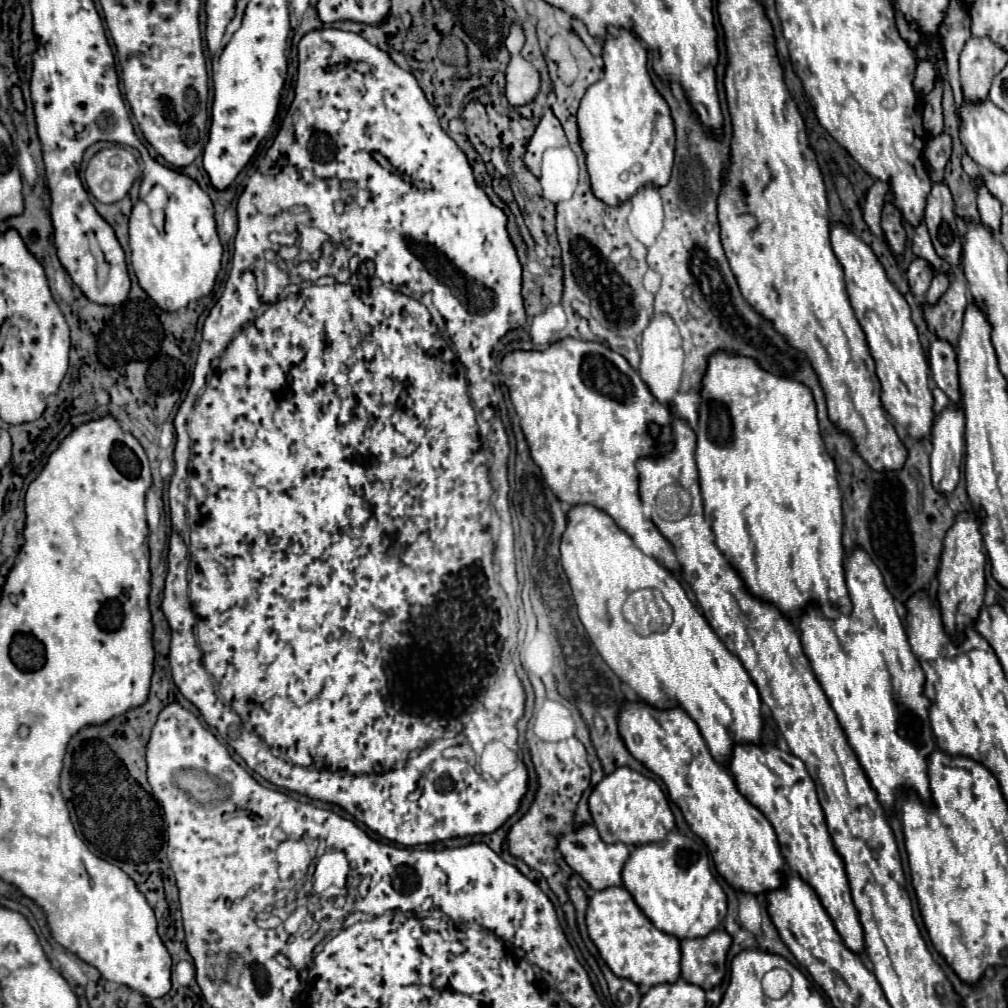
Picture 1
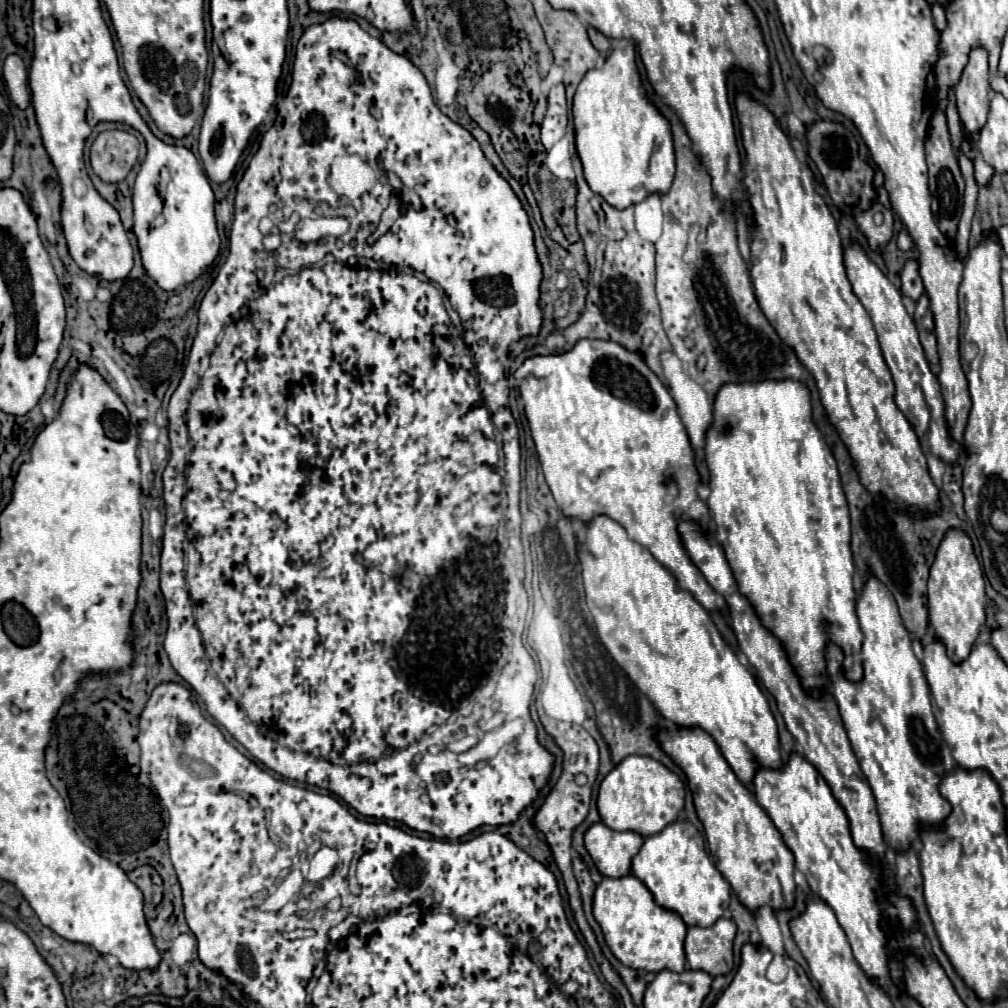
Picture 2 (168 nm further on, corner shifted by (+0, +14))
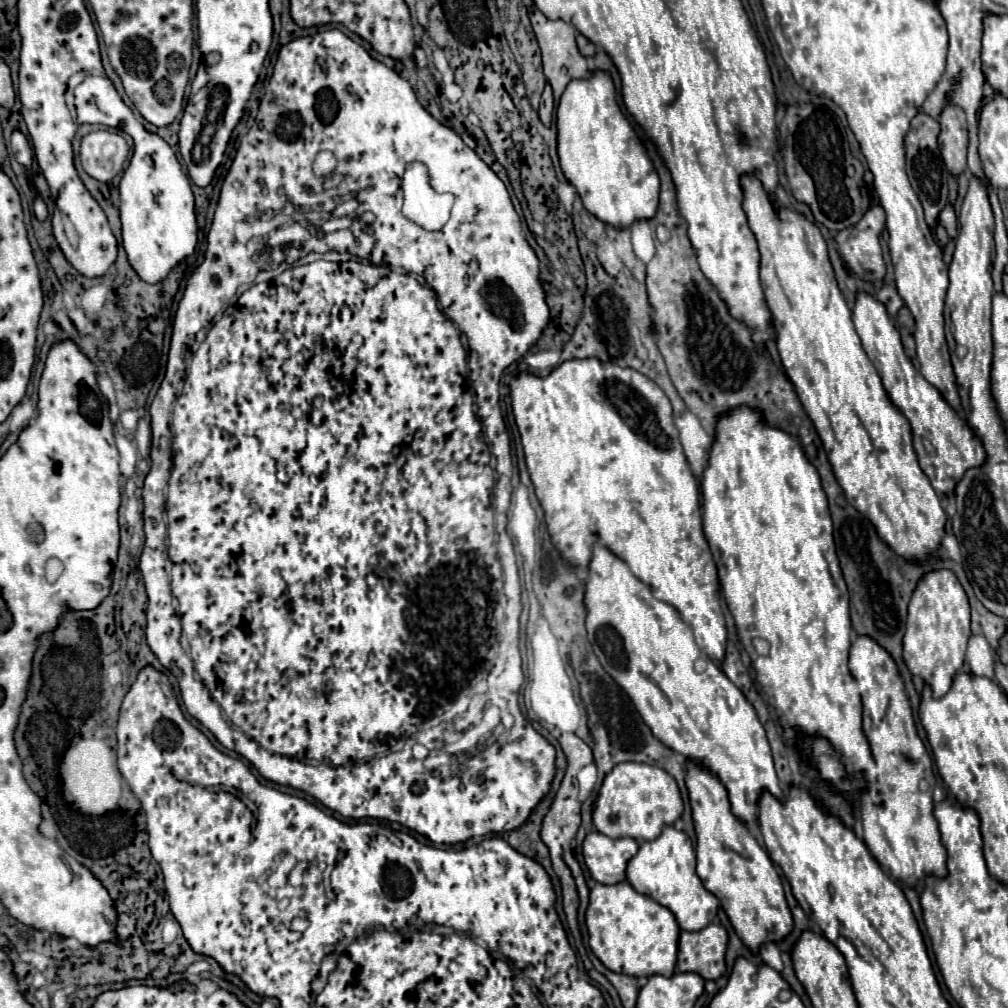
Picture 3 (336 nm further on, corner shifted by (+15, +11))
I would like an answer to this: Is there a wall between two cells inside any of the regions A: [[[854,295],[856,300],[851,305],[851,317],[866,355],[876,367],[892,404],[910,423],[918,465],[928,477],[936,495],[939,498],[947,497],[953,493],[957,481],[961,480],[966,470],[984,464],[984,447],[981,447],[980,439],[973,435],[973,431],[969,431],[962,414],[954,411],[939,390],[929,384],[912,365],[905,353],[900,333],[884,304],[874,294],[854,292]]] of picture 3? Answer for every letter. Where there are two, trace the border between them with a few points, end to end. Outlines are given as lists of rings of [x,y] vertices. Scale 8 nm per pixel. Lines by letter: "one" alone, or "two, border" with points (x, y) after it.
A: one

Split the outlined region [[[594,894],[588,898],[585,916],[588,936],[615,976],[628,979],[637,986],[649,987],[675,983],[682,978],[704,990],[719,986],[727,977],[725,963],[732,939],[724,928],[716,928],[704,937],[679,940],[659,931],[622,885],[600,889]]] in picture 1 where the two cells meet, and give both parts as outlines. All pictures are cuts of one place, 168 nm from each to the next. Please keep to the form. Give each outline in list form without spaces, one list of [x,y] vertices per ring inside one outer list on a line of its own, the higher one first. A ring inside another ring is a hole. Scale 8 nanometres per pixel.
[[[622,885],[600,889],[594,894],[588,898],[585,916],[588,936],[615,976],[649,987],[680,979],[681,952],[677,937],[659,931]]]
[[[724,928],[704,937],[680,940],[680,978],[704,990],[719,986],[727,977],[725,963],[731,944]]]

